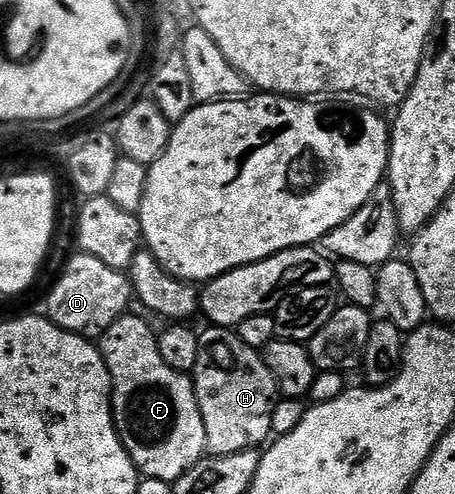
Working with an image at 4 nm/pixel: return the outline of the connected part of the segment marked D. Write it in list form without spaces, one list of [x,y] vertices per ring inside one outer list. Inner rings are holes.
[[[77,252],[75,256],[65,263],[60,278],[48,293],[46,316],[68,333],[99,339],[119,317],[129,312],[134,301],[132,283],[128,280],[127,272],[106,267],[106,263],[102,263],[102,259],[94,259],[94,255]]]

